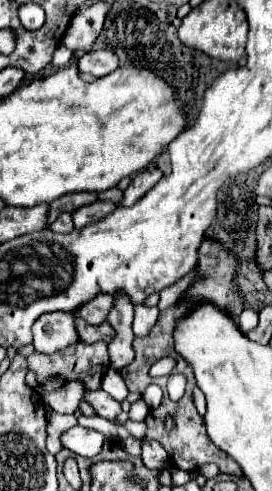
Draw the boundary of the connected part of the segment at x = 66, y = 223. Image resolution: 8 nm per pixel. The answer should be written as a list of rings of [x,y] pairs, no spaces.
[[[62,214],[56,222],[50,224],[50,230],[52,232],[58,232],[58,234],[70,234],[74,230],[72,226],[72,216],[70,214]]]

